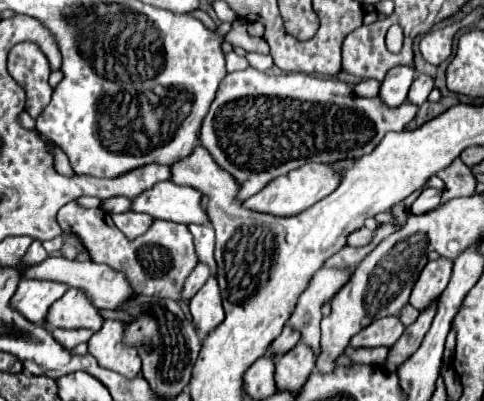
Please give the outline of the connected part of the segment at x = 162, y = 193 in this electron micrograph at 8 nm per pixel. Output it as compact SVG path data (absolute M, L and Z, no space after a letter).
M174 182L154 184L154 188L134 196L130 200L132 212L144 212L162 220L178 224L208 224L208 216L200 206L200 192L188 186L176 186Z

